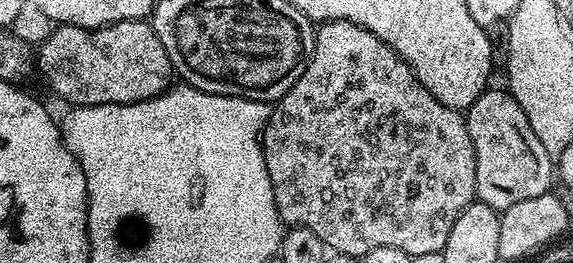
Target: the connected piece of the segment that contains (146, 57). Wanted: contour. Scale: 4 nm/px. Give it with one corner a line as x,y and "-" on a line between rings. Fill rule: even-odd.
133,19
132,21
116,21
107,27
67,27
58,25
53,28
54,32
47,37
42,43
42,48
36,51
36,71
39,76
41,74
46,78
46,83
59,95
62,99
67,99
67,104
76,107
91,107
92,105
104,105
105,103
135,103
136,101
144,101
151,99
157,95
161,95
167,87
171,86
172,80
175,78
174,67
170,64
168,53
164,49
164,45
160,45
160,37
156,37
154,28
150,26
146,19

